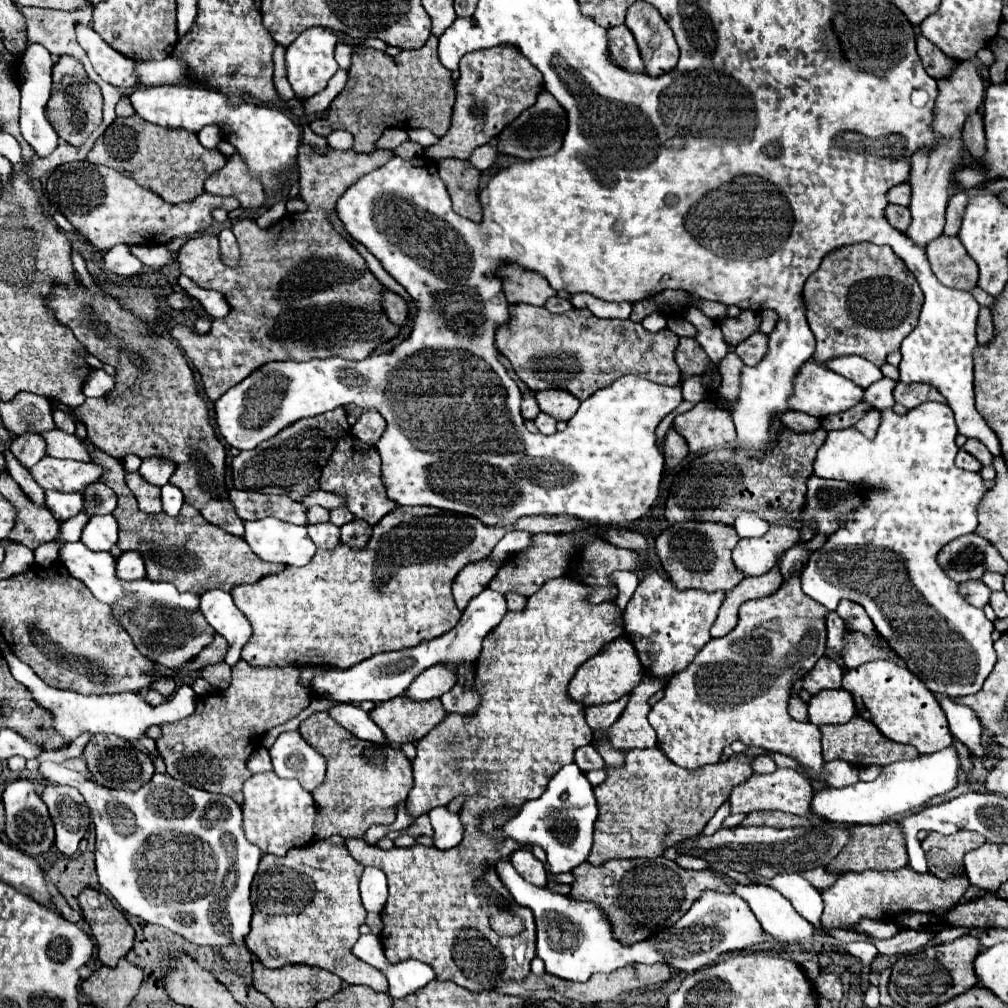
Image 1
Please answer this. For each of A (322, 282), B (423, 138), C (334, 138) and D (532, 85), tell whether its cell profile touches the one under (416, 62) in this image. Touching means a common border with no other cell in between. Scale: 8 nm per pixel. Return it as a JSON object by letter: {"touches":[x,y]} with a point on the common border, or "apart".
{"A":{"touches":[362,152]},"B":{"touches":[426,128]},"C":{"touches":[346,131]},"D":{"touches":[452,110]}}

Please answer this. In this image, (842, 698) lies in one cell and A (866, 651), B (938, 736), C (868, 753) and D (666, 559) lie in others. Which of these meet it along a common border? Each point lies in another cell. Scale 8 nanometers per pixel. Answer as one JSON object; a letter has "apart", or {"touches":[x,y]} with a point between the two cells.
{"A":"apart","B":{"touches":[852,699]},"C":{"touches":[839,723]},"D":"apart"}

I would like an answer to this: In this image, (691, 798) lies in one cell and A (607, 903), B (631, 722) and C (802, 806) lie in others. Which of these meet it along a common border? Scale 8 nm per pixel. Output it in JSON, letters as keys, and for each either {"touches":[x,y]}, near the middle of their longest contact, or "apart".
{"A":{"touches":[624,858]},"B":{"touches":[640,748]},"C":{"touches":[738,785]}}

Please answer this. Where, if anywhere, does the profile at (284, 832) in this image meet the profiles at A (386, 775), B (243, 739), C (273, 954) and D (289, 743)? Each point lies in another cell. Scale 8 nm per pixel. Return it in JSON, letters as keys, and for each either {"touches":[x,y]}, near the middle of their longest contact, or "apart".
{"A":{"touches":[319,814]},"B":{"touches":[242,790]},"C":{"touches":[288,850]},"D":{"touches":[294,779]}}

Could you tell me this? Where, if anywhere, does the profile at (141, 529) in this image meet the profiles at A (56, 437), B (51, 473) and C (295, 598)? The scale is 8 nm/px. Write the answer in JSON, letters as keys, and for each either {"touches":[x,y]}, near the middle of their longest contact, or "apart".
{"A":{"touches":[89,451]},"B":{"touches":[102,467]},"C":{"touches":[258,580]}}

